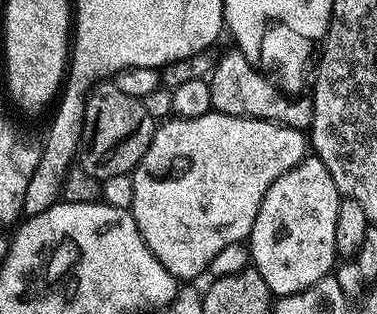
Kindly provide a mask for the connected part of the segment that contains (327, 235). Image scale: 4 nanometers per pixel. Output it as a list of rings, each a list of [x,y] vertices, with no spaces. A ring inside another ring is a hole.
[[[309,155],[303,161],[299,161],[293,169],[286,171],[286,175],[282,175],[278,179],[274,179],[274,183],[270,187],[270,191],[266,191],[266,195],[262,201],[262,207],[258,209],[258,219],[254,221],[252,235],[250,238],[250,261],[257,271],[262,275],[262,279],[266,279],[266,287],[277,298],[289,297],[291,293],[302,291],[306,287],[310,287],[314,283],[325,280],[332,269],[332,264],[338,261],[335,243],[335,228],[338,227],[338,207],[342,198],[338,187],[334,183],[334,179],[330,179],[330,171],[326,171],[326,163],[322,163],[319,157]]]

